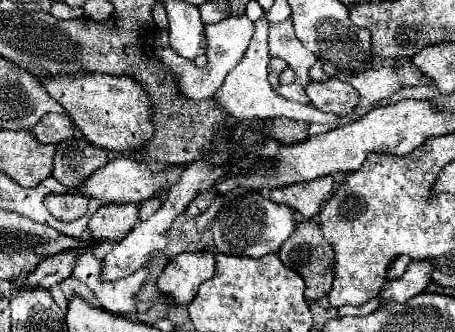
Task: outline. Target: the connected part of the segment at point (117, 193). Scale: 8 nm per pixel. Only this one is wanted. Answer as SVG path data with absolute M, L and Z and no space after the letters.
M115 159L115 161L109 161L99 171L91 173L77 189L81 195L91 197L91 199L101 199L105 203L129 203L129 201L141 203L157 193L165 193L167 189L171 189L171 185L175 185L179 181L183 169L185 169L185 165L175 165L175 167L165 167L157 173L153 173L149 165L137 163L135 159Z

